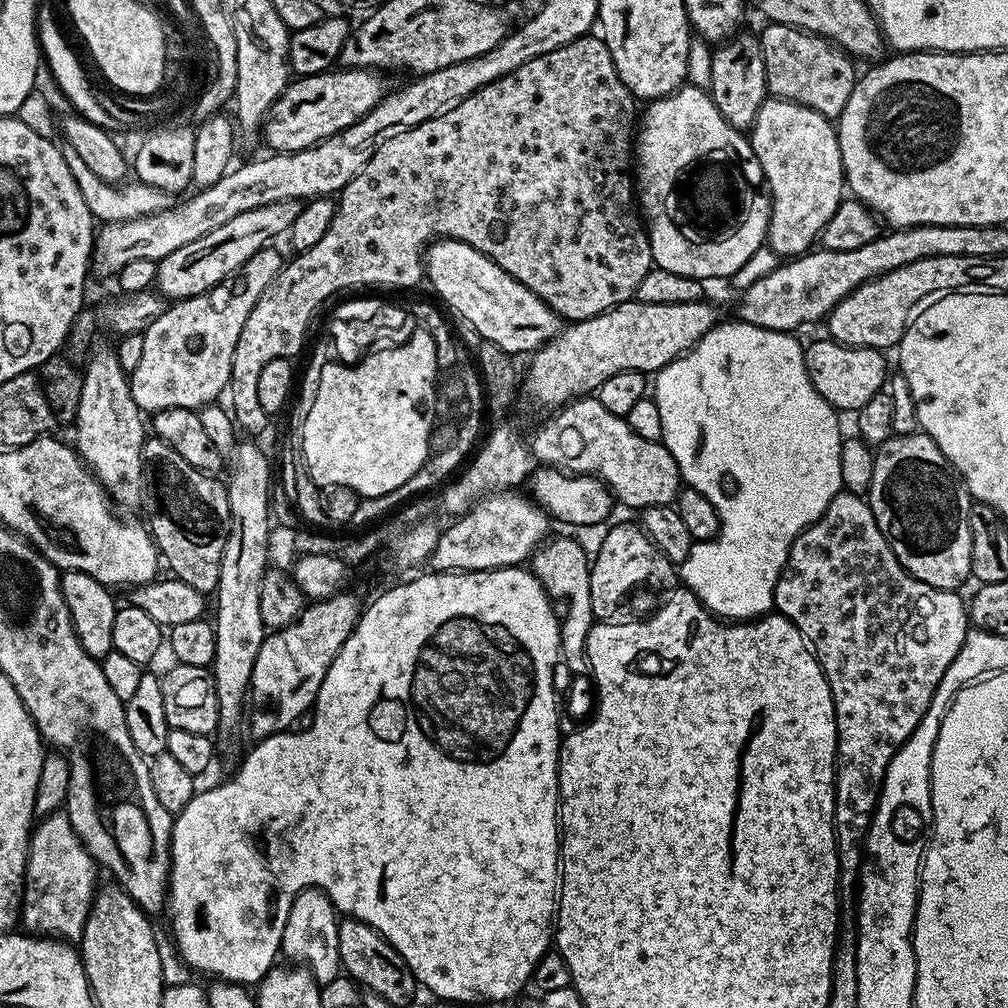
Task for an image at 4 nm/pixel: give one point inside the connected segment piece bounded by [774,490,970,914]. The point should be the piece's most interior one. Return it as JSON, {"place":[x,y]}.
{"place":[884,640]}

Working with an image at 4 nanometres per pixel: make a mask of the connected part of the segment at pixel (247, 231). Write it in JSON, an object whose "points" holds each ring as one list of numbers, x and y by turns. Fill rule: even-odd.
{"points":[[283,200,258,206,258,210,230,218,230,222,218,226,218,230,210,230,210,234,194,242,186,242,186,246,178,246,174,254,166,254,166,258,157,263,155,291,172,302,189,300,192,296,209,292,215,284,220,284,239,272,258,249,275,241,272,240,275,236,283,237,298,218,301,207,301,201,298,200]]}

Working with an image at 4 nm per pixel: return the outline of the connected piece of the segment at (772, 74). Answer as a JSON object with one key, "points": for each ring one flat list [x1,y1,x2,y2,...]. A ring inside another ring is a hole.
{"points":[[768,22,763,26,764,33,759,33,758,39,766,66,769,93,781,100,793,100,796,104,806,106,827,120,839,121,858,79,858,71,852,65,855,64,853,57,832,41,791,28,789,24]]}

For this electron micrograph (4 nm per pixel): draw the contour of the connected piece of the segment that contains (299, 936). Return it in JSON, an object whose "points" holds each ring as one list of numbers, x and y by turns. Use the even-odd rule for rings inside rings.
{"points":[[304,888,295,896,290,914,287,915,283,938,280,940,281,955,285,955,289,963,310,969,317,984,328,984,342,970,338,950,338,928,338,913,329,897,320,888]]}

